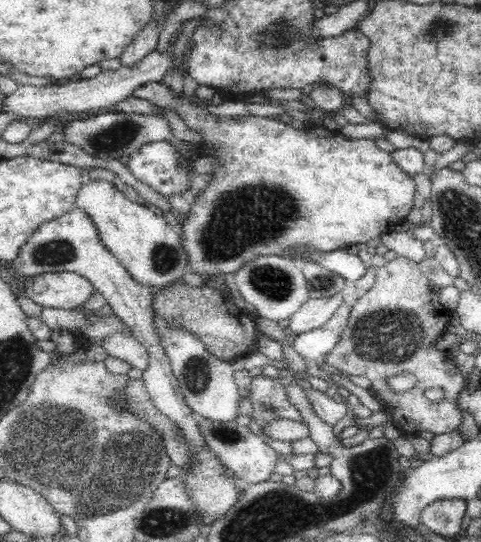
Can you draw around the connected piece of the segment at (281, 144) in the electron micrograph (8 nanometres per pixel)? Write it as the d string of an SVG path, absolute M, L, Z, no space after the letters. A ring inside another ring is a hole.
M151 81L147 84L139 85L134 91L132 96L143 98L153 102L155 106L160 108L173 108L175 112L179 112L179 116L185 120L185 124L191 130L199 132L203 136L203 146L199 148L199 152L207 150L209 154L217 156L217 160L221 162L219 170L215 172L215 180L203 190L203 194L199 194L197 202L191 208L191 216L187 220L183 220L183 247L188 255L189 262L193 266L195 272L195 281L218 281L221 280L223 274L235 274L241 266L255 260L261 256L279 256L281 258L294 259L297 254L303 254L307 250L308 254L313 252L320 252L325 254L331 251L339 250L343 246L352 246L359 243L367 243L373 240L381 233L387 233L393 228L407 220L409 212L413 209L413 196L415 196L415 180L413 176L407 174L393 159L389 152L385 152L374 144L372 138L363 138L363 140L349 140L345 138L341 132L329 131L323 125L321 128L303 128L295 129L290 124L279 124L279 121L269 120L269 117L260 116L237 116L233 120L229 117L215 118L211 114L207 114L205 106L197 106L191 100L187 100L187 96L175 96L171 93L169 87L162 81Z

